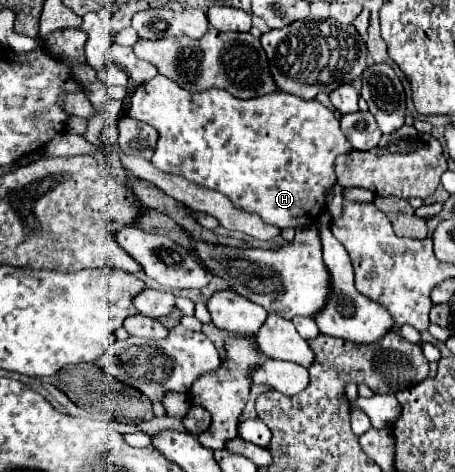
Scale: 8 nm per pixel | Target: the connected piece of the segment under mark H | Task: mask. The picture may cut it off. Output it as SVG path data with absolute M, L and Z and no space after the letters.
M157 74L153 80L141 84L135 94L131 96L131 104L129 104L129 116L135 118L135 120L141 120L141 122L147 122L149 126L153 126L157 132L159 132L159 142L157 142L157 148L155 148L155 154L151 158L151 164L161 170L161 172L167 172L167 174L177 174L177 176L183 176L187 178L189 182L195 182L195 184L201 184L209 190L217 190L221 194L225 194L237 208L245 210L245 212L255 212L259 214L267 224L271 226L277 226L277 228L299 228L299 226L305 226L305 224L313 224L315 218L319 218L319 214L323 212L325 208L325 190L329 186L333 186L337 180L335 180L335 170L333 170L333 164L335 164L335 156L337 154L345 154L345 152L351 152L351 144L349 140L345 138L345 134L341 132L339 128L339 120L335 118L335 114L325 108L321 102L317 100L301 100L299 96L293 96L289 92L271 92L271 94L265 94L265 96L257 96L257 98L249 98L249 100L241 100L241 98L235 98L231 96L229 92L225 90L217 90L217 88L211 88L211 90L205 90L205 92L189 92L181 86L177 86L173 80Z

